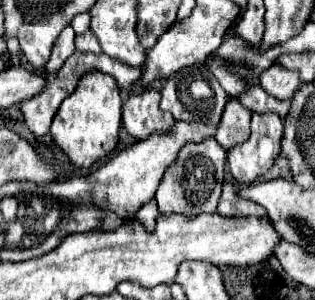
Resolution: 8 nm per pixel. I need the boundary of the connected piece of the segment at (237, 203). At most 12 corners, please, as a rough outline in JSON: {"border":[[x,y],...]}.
{"border":[[225,182],[217,212],[223,216],[267,216],[267,210]]}

